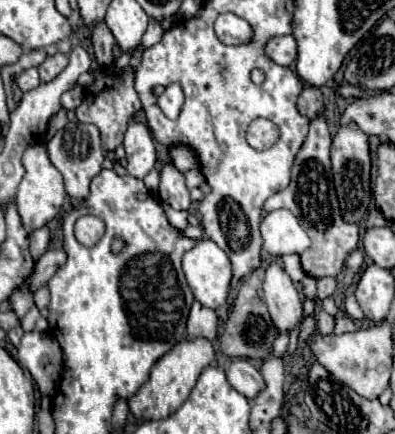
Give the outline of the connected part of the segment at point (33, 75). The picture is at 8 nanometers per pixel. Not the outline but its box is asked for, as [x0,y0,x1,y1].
[17,69,41,91]

